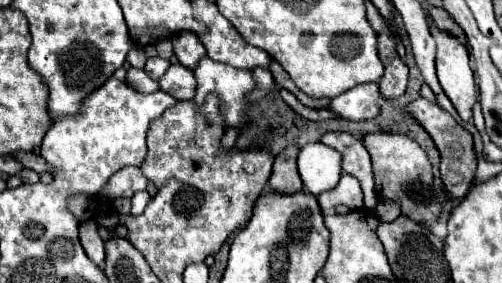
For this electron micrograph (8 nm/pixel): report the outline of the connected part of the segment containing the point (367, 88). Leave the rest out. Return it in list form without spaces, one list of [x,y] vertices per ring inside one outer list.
[[[360,84],[354,86],[352,90],[332,98],[330,102],[330,110],[334,110],[340,118],[348,118],[348,120],[370,120],[376,118],[380,114],[378,108],[378,84]]]

